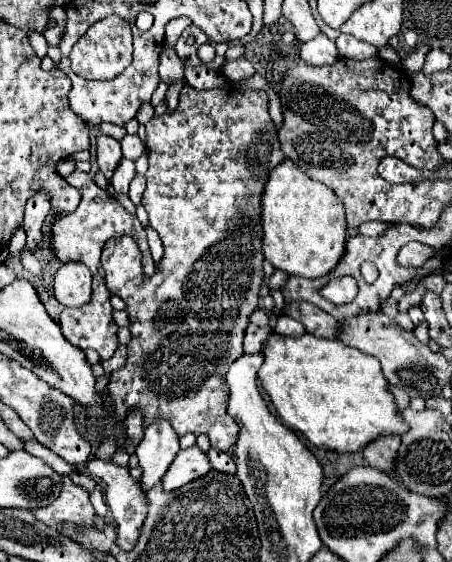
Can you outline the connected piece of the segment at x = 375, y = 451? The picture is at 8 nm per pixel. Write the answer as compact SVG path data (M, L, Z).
M380 436L378 440L370 442L362 454L366 458L366 462L386 474L392 474L394 468L394 456L398 452L400 446L400 436Z

